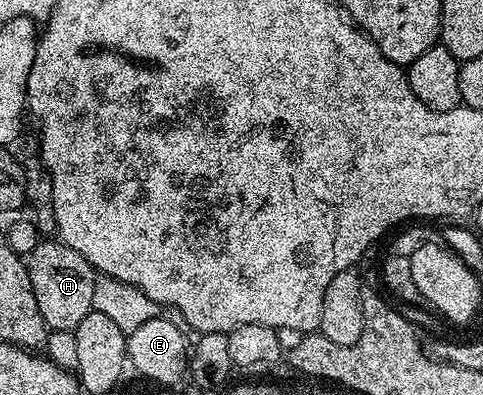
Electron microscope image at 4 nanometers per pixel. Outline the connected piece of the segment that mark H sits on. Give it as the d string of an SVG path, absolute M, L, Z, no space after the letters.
M59 239L41 240L34 251L27 254L26 262L30 283L33 284L34 299L37 300L38 311L41 312L47 328L76 330L78 323L82 323L82 319L93 312L94 287L98 274L91 263Z

